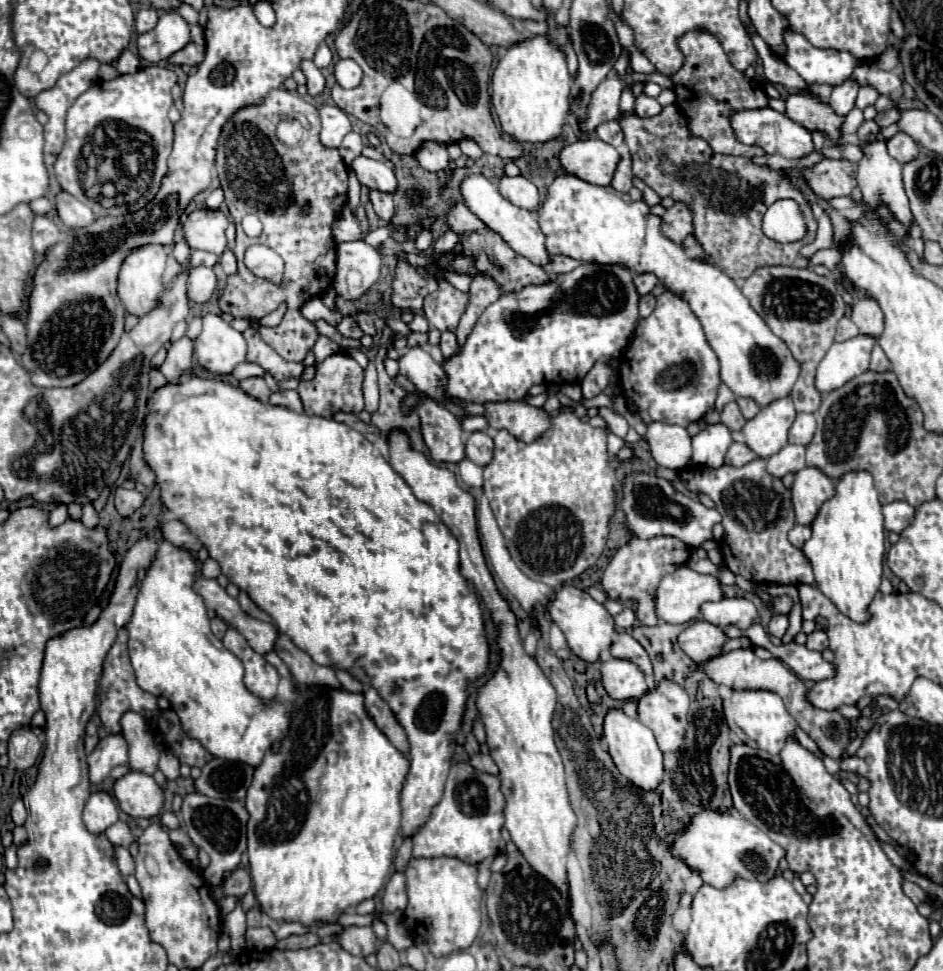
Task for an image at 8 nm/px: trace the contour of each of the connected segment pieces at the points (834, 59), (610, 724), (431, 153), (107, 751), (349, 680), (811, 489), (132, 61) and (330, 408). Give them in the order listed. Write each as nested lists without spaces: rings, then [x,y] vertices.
[[[787,29],[783,33],[785,53],[783,61],[795,69],[809,85],[827,83],[839,85],[847,81],[859,61],[847,51],[817,49],[801,33]]]
[[[609,709],[603,723],[603,743],[609,755],[613,757],[613,763],[619,769],[619,773],[633,785],[641,787],[643,791],[655,789],[659,785],[663,773],[663,753],[655,743],[653,731],[641,725],[639,719],[625,715],[621,709]]]
[[[425,141],[417,149],[415,157],[421,163],[421,167],[427,171],[443,171],[447,167],[447,161],[449,161],[447,145],[437,143],[437,141]]]
[[[107,735],[97,743],[97,747],[87,755],[91,785],[103,783],[109,771],[117,765],[127,763],[127,743],[123,735]]]
[[[338,669],[336,670],[336,676],[345,689],[353,692],[363,691],[361,683],[352,677],[349,672]]]
[[[803,467],[795,473],[791,485],[791,501],[795,507],[797,523],[811,525],[821,501],[833,495],[833,481],[817,467]]]
[[[127,47],[127,49],[123,49],[121,51],[121,55],[119,55],[119,59],[113,63],[115,67],[117,67],[117,71],[119,73],[135,73],[135,71],[139,71],[141,69],[141,61],[139,61],[139,57]]]
[[[329,355],[323,363],[315,363],[317,379],[313,383],[299,383],[299,395],[309,415],[333,417],[337,411],[361,413],[363,411],[363,367],[349,355]]]

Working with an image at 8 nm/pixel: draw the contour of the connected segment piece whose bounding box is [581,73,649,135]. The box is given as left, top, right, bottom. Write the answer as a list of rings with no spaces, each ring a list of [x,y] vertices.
[[[611,73],[611,75],[607,75],[605,81],[601,81],[601,85],[597,87],[597,93],[593,93],[593,101],[589,103],[589,117],[585,121],[581,121],[583,131],[593,135],[593,129],[599,123],[617,119],[619,117],[619,99],[621,99],[623,91],[631,89],[635,83],[647,83],[647,81],[649,81],[649,75],[645,75],[645,73],[625,73],[625,75]]]

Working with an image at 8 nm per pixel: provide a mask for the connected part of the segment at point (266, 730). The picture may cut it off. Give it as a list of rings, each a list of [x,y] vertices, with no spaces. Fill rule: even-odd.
[[[169,541],[159,543],[151,567],[145,573],[145,579],[141,581],[133,617],[127,623],[129,657],[135,669],[135,679],[143,691],[167,697],[173,711],[179,715],[185,733],[201,741],[213,757],[227,761],[241,761],[257,767],[267,747],[277,749],[279,741],[285,737],[289,729],[289,711],[283,703],[273,703],[269,707],[261,705],[261,701],[257,701],[257,697],[253,697],[245,689],[241,661],[231,651],[227,651],[223,643],[209,629],[205,603],[193,591],[195,571],[197,567],[189,551],[175,547]]]

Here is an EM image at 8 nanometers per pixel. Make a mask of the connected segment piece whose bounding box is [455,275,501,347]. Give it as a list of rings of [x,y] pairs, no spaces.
[[[473,277],[473,283],[469,287],[469,301],[467,301],[467,309],[459,319],[459,327],[457,327],[457,339],[459,339],[459,347],[465,343],[465,337],[469,335],[469,331],[473,329],[477,317],[485,311],[487,305],[491,305],[493,301],[497,301],[497,297],[501,297],[501,289],[497,289],[497,285],[493,285],[493,281],[489,281],[487,277]]]

